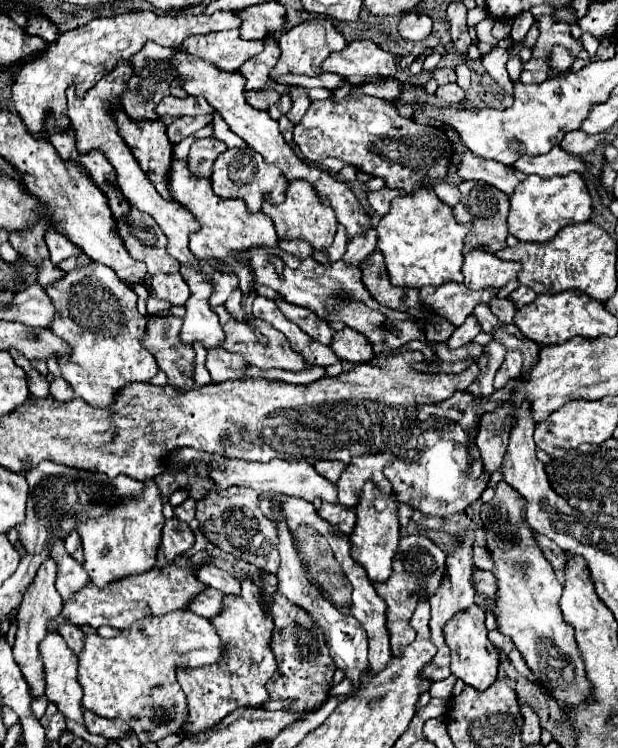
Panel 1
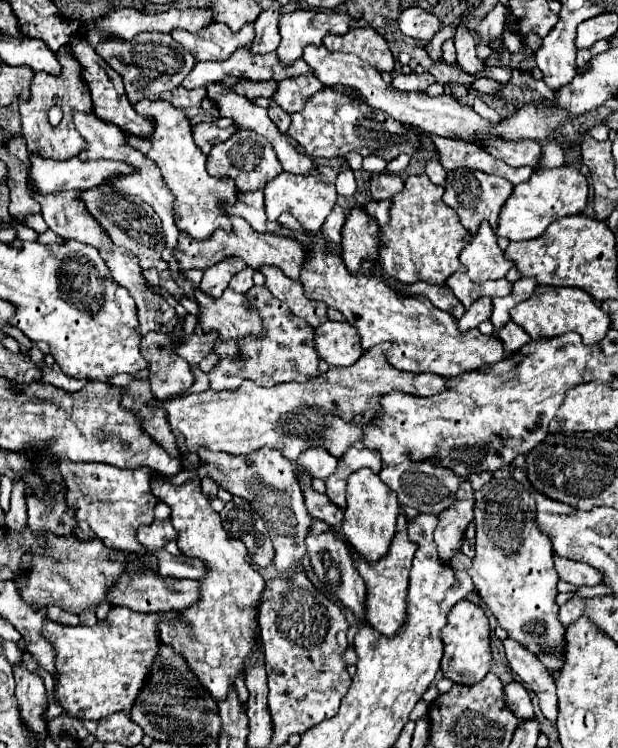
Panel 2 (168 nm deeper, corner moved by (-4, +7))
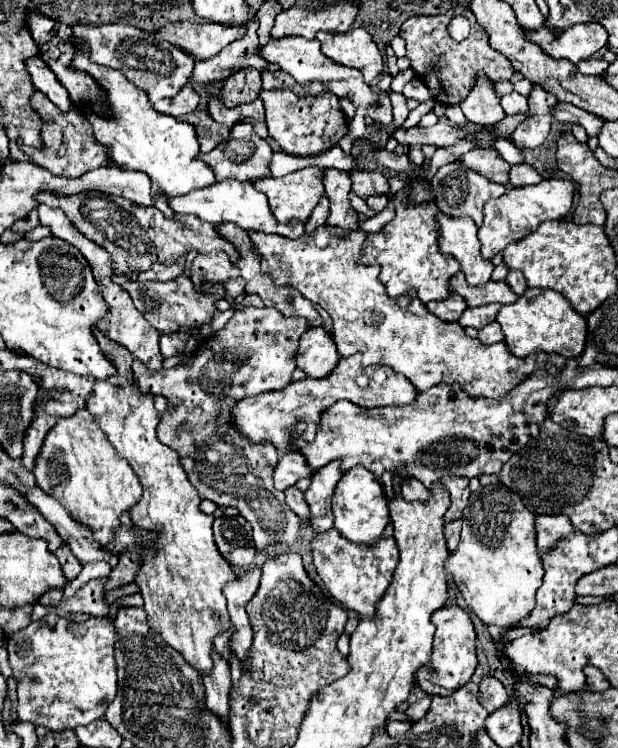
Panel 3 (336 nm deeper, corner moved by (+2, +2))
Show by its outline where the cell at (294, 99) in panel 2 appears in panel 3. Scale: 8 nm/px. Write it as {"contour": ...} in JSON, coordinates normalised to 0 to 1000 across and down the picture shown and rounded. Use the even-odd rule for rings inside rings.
{"contour":[[[426,94],[422,96],[422,107],[426,107],[426,118],[429,120],[435,120],[435,118],[468,118],[468,120],[474,120],[474,123],[481,123],[481,126],[497,126],[497,120],[500,120],[500,126],[513,118],[513,115],[484,115],[481,110],[474,110],[474,104],[468,104],[468,99],[461,99],[461,96],[455,96],[455,94],[448,94],[448,96],[439,96],[439,94]]]}

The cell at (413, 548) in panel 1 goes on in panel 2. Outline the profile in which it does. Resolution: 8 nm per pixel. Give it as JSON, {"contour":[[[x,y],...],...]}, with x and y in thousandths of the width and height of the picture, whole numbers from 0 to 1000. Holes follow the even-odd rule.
{"contour":[[[659,710],[639,713],[626,745],[613,753],[594,753],[578,739],[571,742],[574,761],[594,779],[594,830],[600,830],[600,836],[610,838],[610,844],[626,852],[636,852],[655,836],[662,822],[659,793],[662,793],[662,763],[668,742],[672,742],[672,726],[662,723]]]}

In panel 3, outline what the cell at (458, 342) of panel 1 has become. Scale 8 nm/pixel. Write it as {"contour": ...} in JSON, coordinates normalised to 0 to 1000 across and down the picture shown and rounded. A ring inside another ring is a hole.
{"contour":[[[785,406],[785,409],[772,409],[772,412],[756,412],[752,420],[746,422],[743,433],[746,436],[782,439],[782,436],[788,436],[788,433],[794,433],[801,428],[807,412],[811,412],[807,406]]]}

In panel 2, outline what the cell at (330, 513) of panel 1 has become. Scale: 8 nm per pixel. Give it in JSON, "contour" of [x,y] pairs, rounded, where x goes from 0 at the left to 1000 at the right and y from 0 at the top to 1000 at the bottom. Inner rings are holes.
{"contour":[[[490,654],[490,662],[494,662],[494,675],[500,689],[532,699],[536,705],[545,705],[555,699],[555,680],[536,672],[529,662],[519,662],[506,654]]]}

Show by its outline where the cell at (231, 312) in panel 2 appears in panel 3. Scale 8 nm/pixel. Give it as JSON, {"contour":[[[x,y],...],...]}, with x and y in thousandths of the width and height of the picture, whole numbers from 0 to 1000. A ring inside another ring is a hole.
{"contour":[[[293,366],[277,377],[202,377],[196,380],[202,390],[209,390],[218,412],[235,422],[235,428],[254,439],[261,447],[273,447],[290,439],[312,439],[319,441],[328,430],[338,430],[348,417],[348,404],[361,398],[364,388],[361,385],[345,385],[345,388],[319,388],[312,377]]]}

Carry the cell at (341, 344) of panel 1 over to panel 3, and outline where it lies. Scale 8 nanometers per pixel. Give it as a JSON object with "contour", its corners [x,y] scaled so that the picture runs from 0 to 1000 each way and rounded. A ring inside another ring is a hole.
{"contour":[[[500,439],[484,452],[481,465],[481,492],[487,492],[503,505],[526,505],[549,484],[549,471],[539,452],[523,439]]]}

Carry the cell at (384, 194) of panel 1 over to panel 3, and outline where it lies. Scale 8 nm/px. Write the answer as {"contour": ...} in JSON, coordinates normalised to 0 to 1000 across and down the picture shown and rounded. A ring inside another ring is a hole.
{"contour":[[[568,227],[568,241],[571,241],[571,257],[578,262],[584,262],[587,267],[597,262],[610,262],[610,259],[626,259],[629,257],[629,246],[626,238],[604,227]]]}

